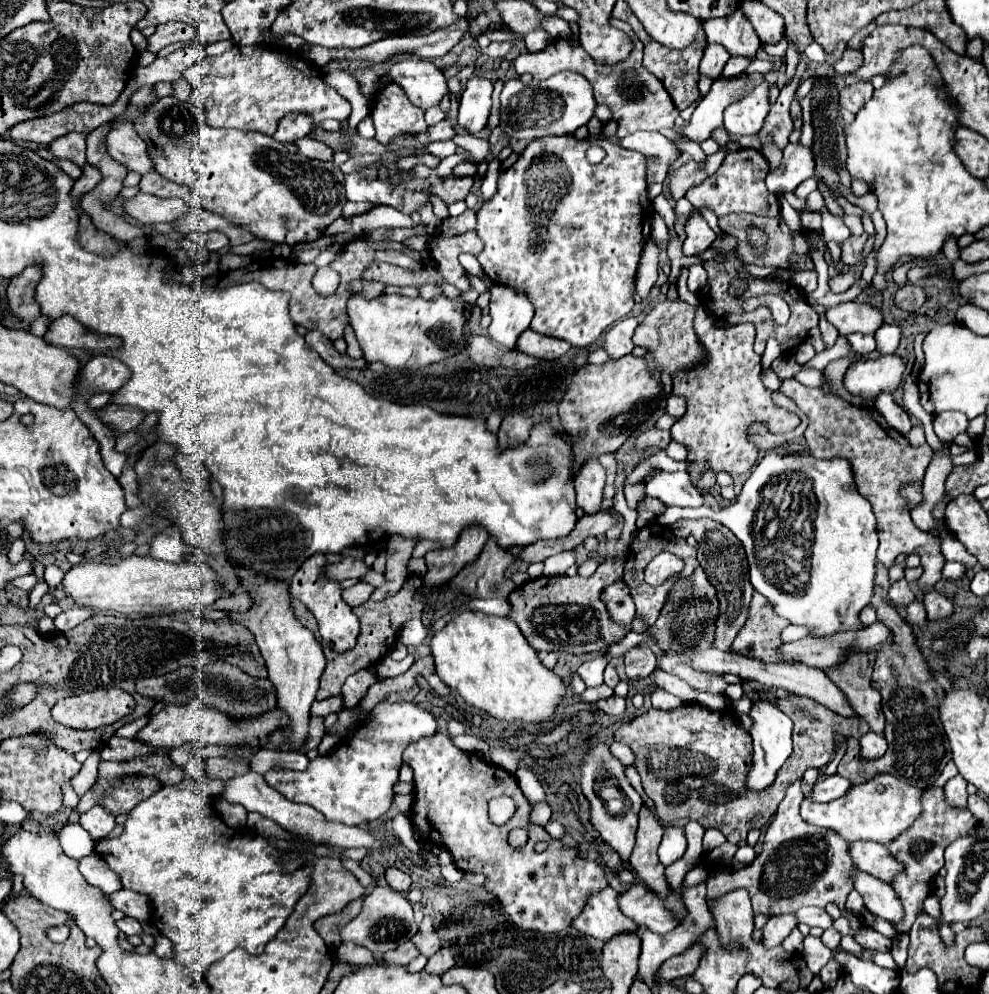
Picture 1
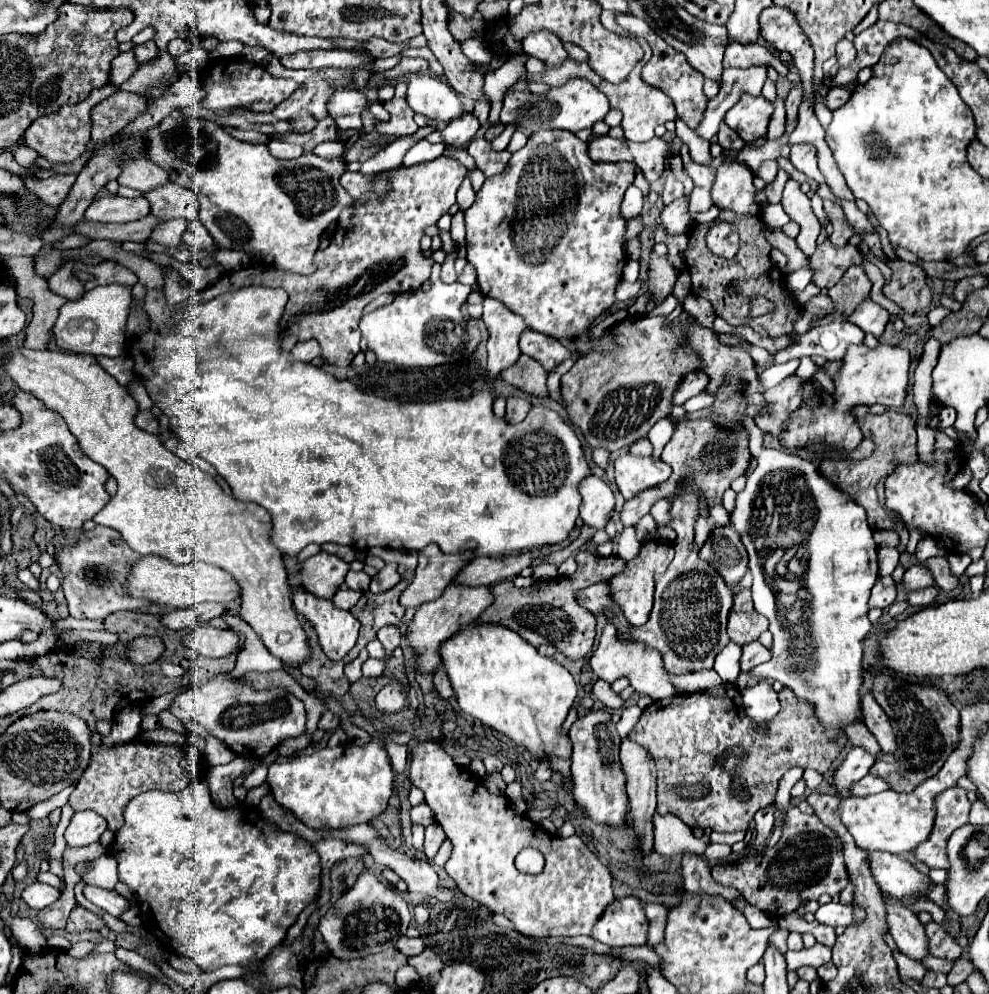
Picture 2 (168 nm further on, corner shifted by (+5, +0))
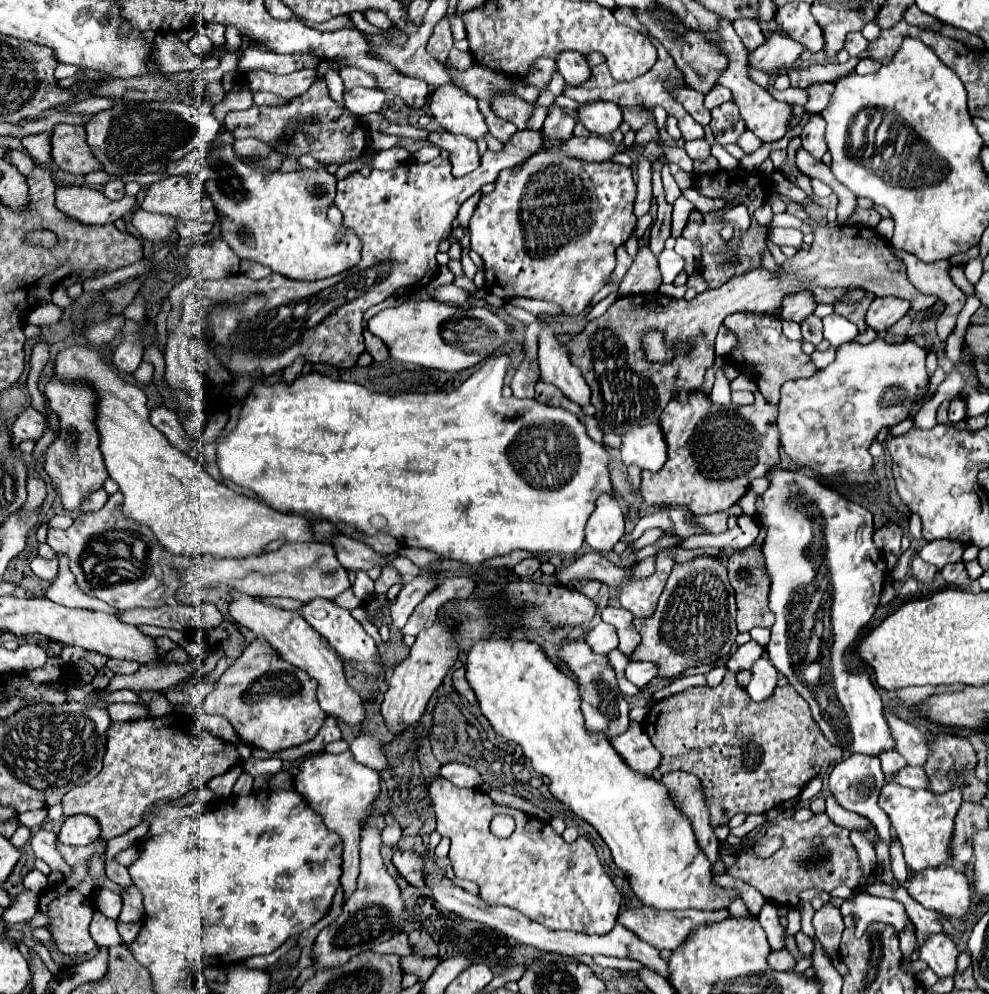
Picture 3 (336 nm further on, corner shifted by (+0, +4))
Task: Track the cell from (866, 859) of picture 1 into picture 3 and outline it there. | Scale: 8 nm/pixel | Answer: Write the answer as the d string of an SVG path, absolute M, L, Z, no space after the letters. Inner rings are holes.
M953 868L921 870L903 886L921 906L947 918L961 918L971 906L971 882L965 874L959 874Z

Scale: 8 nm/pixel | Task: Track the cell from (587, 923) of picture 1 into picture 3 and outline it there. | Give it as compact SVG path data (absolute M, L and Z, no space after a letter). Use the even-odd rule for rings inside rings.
M641 906L635 910L625 910L623 914L619 914L619 924L623 924L625 928L633 930L641 940L649 942L651 946L659 948L659 950L675 950L679 948L679 944L683 944L683 940L687 940L687 936L691 932L695 932L695 928L699 928L701 924L711 924L711 922L721 922L729 918L727 910L717 910L717 912L699 912L699 910L675 910L675 912L667 912L667 910L655 910L649 906Z

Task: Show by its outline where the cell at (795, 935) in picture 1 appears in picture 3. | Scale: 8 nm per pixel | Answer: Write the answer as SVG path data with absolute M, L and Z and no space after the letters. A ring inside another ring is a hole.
M797 932L797 934L795 934L795 940L797 940L797 948L799 948L801 954L809 956L809 954L813 952L813 940L811 940L809 936L805 936L803 932Z

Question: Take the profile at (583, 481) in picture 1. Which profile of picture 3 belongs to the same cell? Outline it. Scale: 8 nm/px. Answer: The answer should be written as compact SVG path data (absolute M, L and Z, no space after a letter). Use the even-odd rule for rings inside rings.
M603 494L597 500L597 508L591 514L585 530L585 542L595 550L595 552L611 552L615 544L623 538L625 534L625 516L619 508L617 498L611 498Z

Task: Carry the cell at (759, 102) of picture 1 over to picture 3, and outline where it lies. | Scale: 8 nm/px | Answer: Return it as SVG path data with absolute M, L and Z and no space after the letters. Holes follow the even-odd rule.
M723 20L721 22L721 28L717 32L709 32L709 34L703 34L711 44L715 44L727 58L729 58L729 68L721 74L719 78L719 84L721 86L727 86L731 92L733 92L733 102L739 106L741 110L741 116L747 124L747 128L761 140L761 142L775 142L775 140L781 140L787 132L787 126L791 124L791 118L793 118L793 110L787 102L777 102L769 92L767 92L767 86L769 86L768 74L757 70L757 72L749 72L747 76L747 58L749 58L749 50L743 46L741 38L735 34L733 26L729 20ZM749 77L754 82L749 80ZM757 83L759 86L757 86ZM763 87L763 88L761 88Z

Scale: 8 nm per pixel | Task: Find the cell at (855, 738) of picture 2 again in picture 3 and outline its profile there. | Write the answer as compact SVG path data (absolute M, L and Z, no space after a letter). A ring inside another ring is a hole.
M897 750L879 754L879 760L881 760L881 768L883 768L883 772L885 772L887 776L895 776L895 772L899 772L901 768L907 766L907 762L903 760L903 756L899 756Z

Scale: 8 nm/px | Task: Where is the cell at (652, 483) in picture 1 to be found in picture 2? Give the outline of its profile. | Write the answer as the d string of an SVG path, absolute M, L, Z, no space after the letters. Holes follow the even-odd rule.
M632 454L620 456L614 462L614 468L616 468L616 486L626 500L644 492L646 488L654 488L666 482L672 472L672 468L662 460L654 460L652 456L638 458Z

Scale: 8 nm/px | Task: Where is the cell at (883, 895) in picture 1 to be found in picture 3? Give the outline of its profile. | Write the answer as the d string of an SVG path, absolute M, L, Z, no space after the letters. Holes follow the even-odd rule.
M933 934L919 950L919 958L929 964L929 968L939 976L955 976L957 972L957 948L947 934Z

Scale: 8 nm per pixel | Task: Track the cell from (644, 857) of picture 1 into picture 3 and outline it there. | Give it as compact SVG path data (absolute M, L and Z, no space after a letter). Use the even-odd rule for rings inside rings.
M629 722L627 732L615 736L615 740L611 740L613 748L625 758L625 762L629 764L629 768L651 776L653 770L657 768L661 754L659 750L651 744L647 732L643 730L643 724L639 722Z

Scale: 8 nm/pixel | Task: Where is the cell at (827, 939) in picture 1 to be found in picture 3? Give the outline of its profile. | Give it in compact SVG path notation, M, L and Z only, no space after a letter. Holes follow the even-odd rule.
M823 904L813 916L813 928L815 928L815 934L817 934L823 950L825 950L825 956L829 960L833 960L839 952L841 932L845 928L839 908L835 908L833 904Z

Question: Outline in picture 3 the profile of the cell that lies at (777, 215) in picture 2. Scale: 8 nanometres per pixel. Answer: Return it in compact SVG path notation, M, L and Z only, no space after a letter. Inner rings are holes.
M787 212L785 214L775 214L773 216L773 220L769 222L769 226L771 228L775 228L775 226L793 226L793 228L797 228L801 230L803 234L813 233L813 228L806 225L799 220L799 218L795 218L795 216L789 216Z

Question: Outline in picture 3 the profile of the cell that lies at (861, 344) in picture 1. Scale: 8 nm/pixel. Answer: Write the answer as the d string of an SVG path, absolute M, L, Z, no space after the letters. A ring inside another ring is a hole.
M831 314L823 318L823 336L831 346L839 346L857 338L857 326L839 314Z

